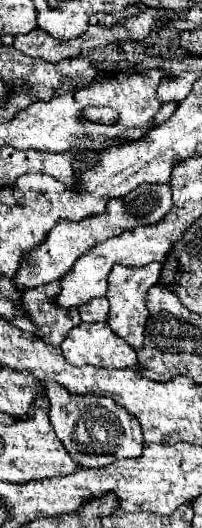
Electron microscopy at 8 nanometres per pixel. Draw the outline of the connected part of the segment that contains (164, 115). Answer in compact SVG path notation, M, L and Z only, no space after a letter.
M165 102L165 104L161 106L161 110L159 110L159 114L155 114L155 118L153 118L153 126L157 126L157 124L169 120L169 118L173 116L173 112L177 110L177 106L179 106L179 104L175 104L175 102Z

